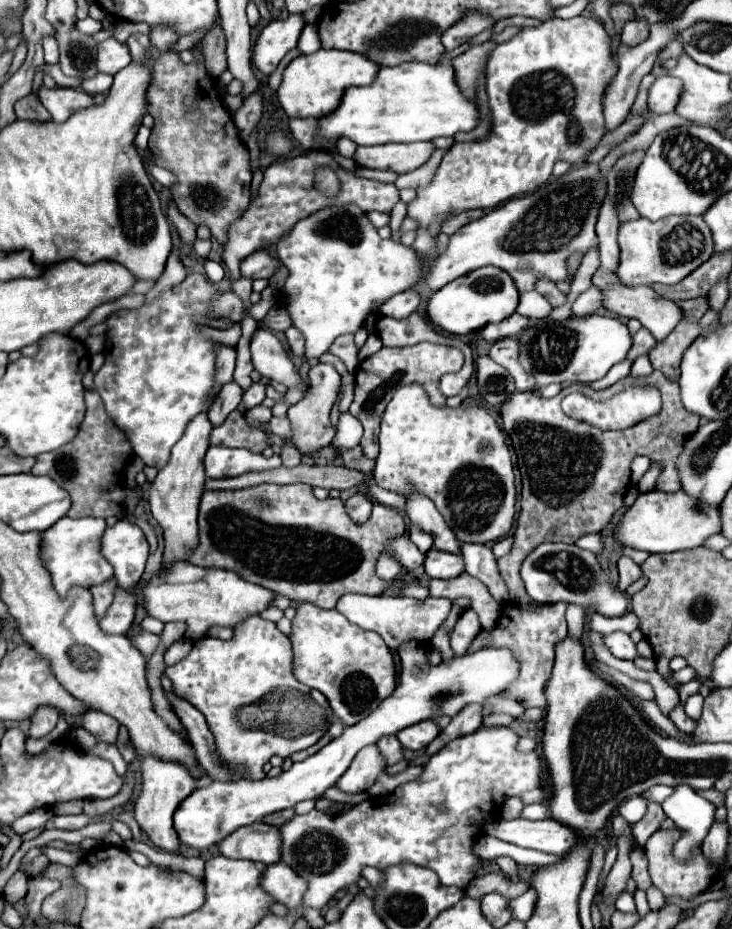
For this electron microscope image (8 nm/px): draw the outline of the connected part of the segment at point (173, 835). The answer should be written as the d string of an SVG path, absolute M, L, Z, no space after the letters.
M145 758L141 762L143 770L143 790L141 798L135 802L135 820L139 822L141 830L149 836L151 844L165 850L165 852L177 852L181 848L181 840L173 828L173 812L185 800L195 788L197 780L181 766L175 762L161 762L155 758Z

